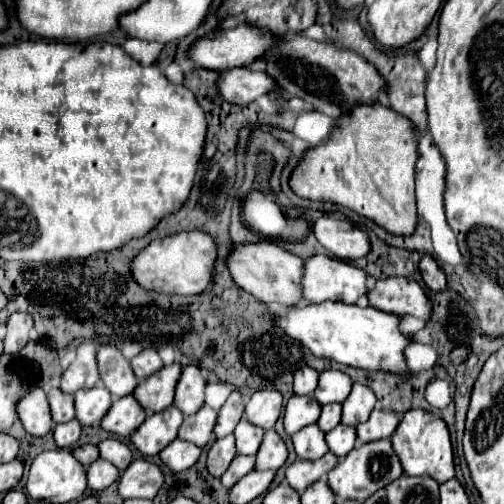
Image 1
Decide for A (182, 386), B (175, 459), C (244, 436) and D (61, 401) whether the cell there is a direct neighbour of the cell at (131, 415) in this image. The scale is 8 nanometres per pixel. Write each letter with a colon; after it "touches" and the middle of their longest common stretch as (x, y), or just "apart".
A: apart
B: apart
C: apart
D: apart

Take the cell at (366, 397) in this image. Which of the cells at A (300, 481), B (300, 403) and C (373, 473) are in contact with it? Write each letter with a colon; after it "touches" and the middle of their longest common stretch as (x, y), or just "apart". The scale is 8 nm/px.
A: apart
B: apart
C: apart

